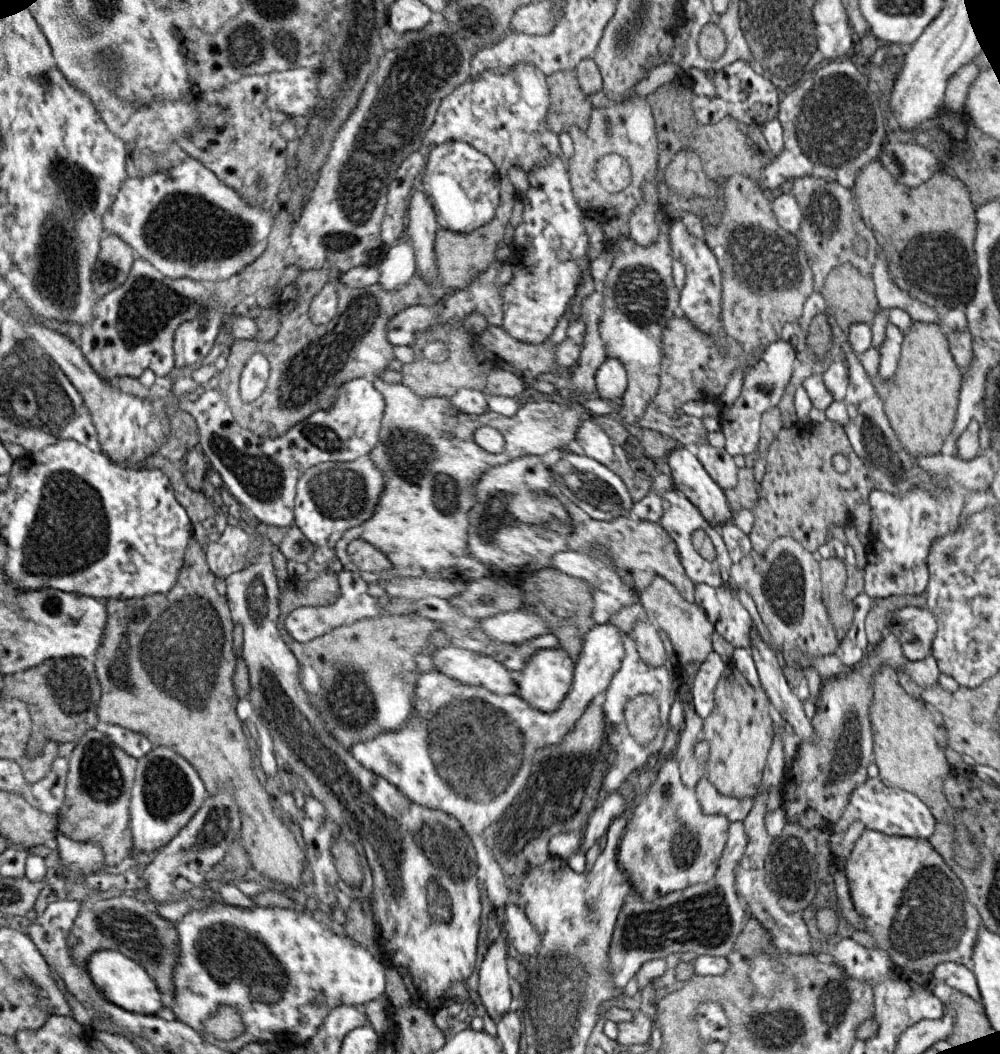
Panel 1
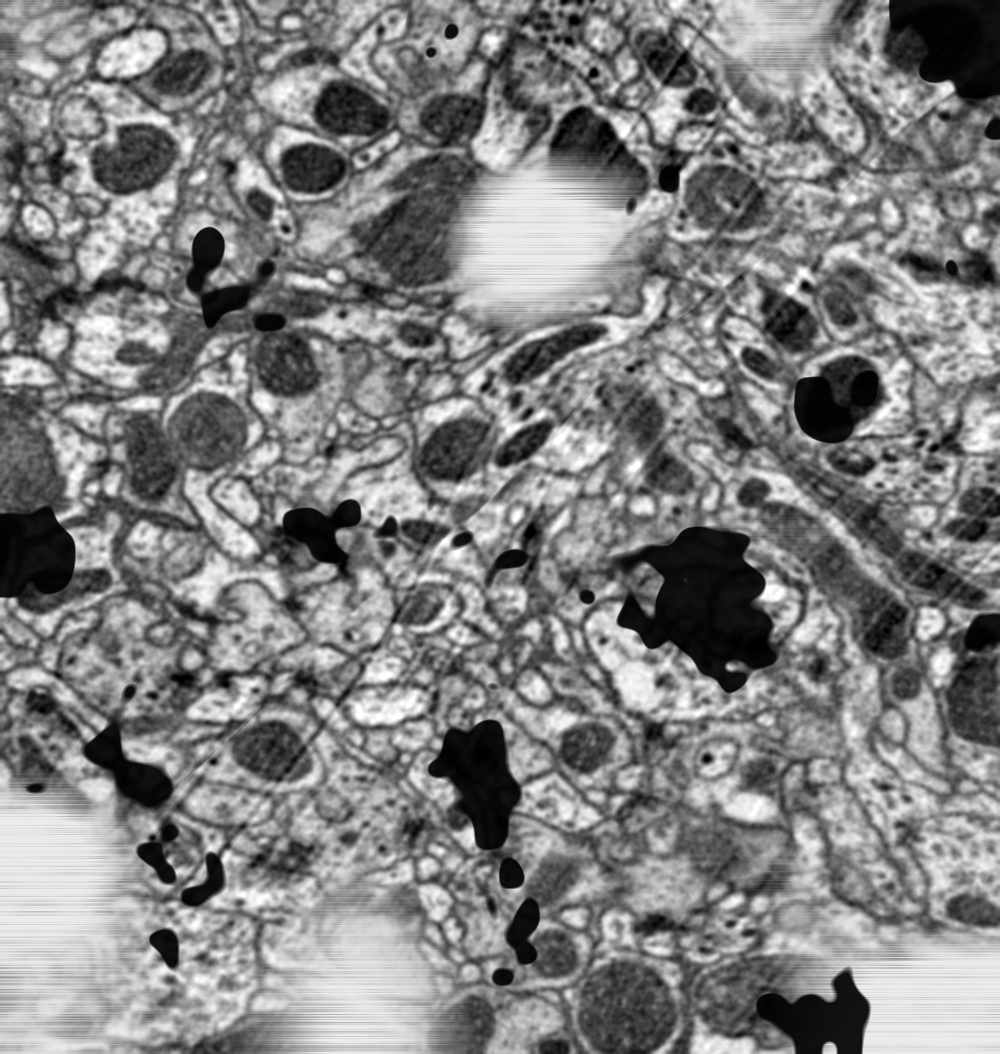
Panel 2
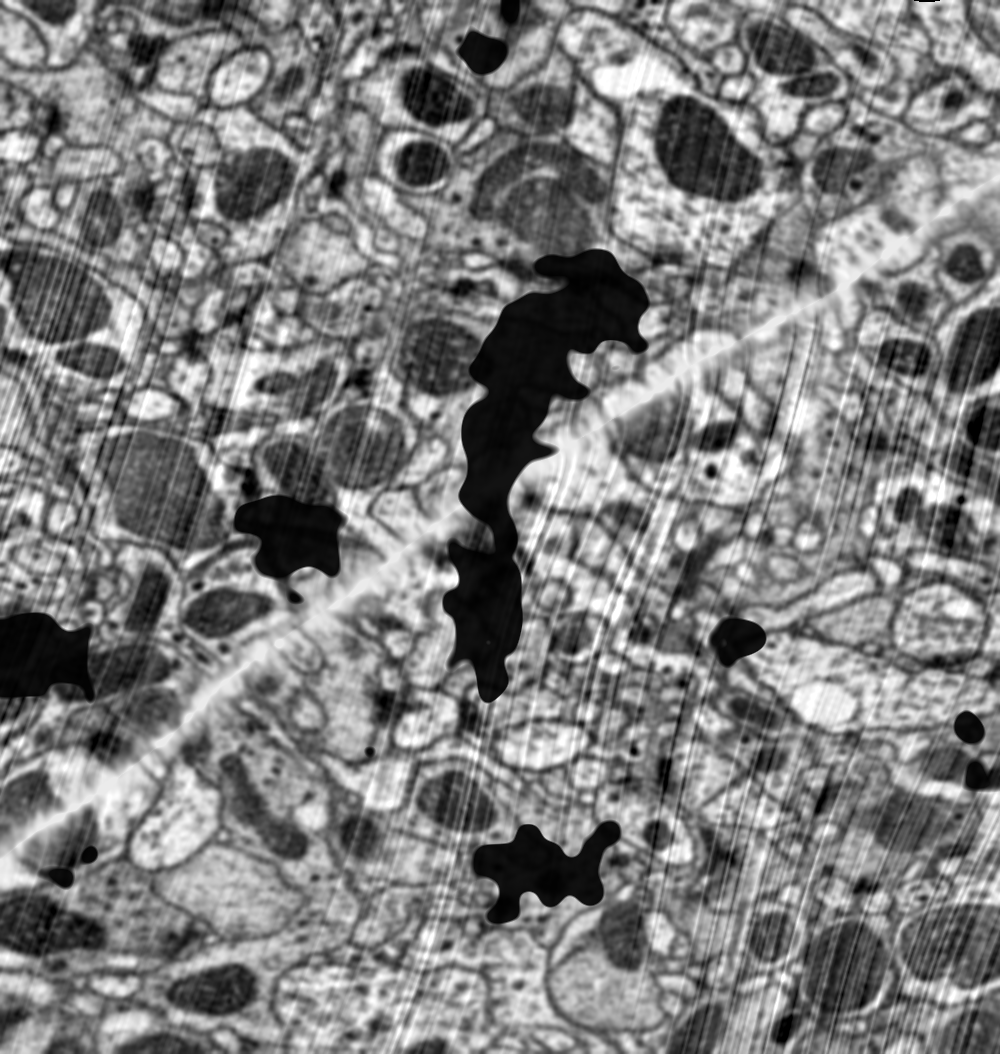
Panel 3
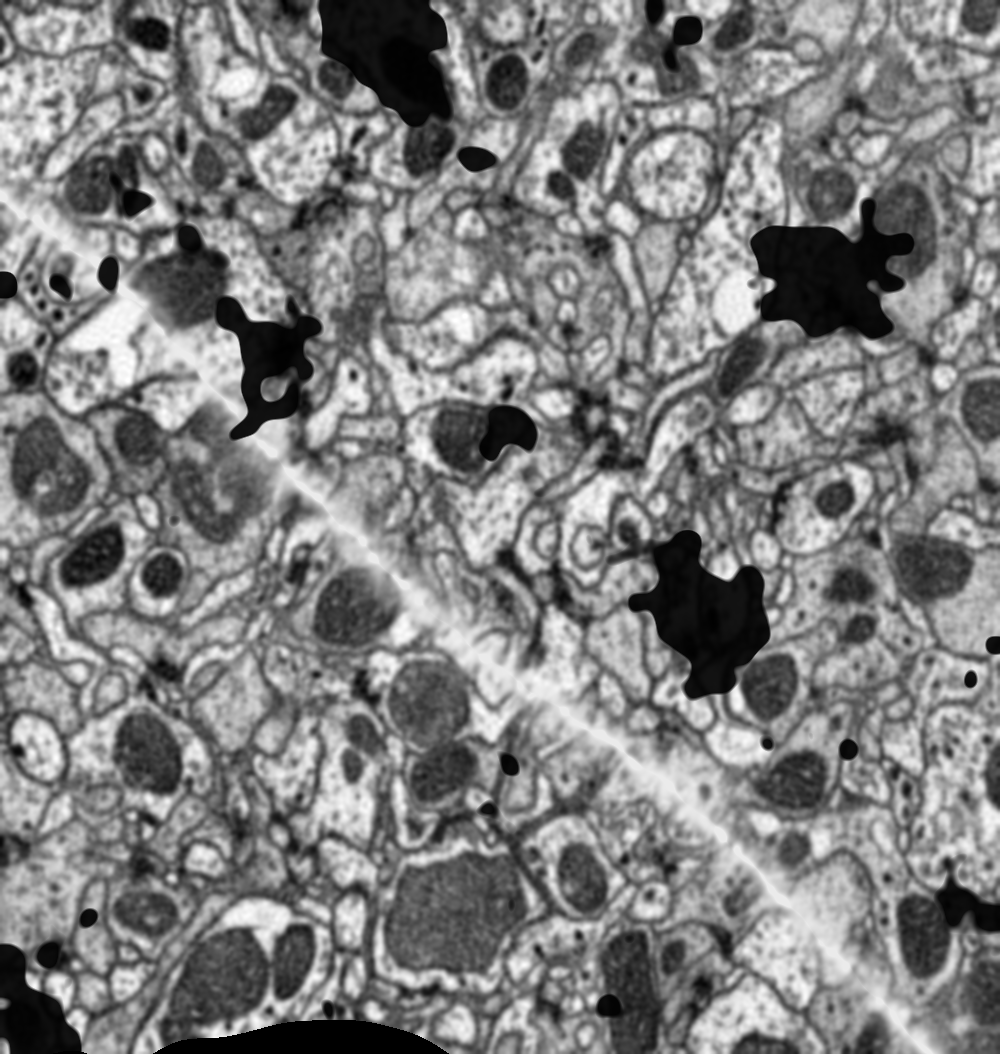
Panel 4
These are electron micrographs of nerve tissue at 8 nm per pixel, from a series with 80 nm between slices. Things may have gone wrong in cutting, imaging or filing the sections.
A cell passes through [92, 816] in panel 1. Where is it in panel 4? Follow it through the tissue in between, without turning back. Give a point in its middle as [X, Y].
[91, 575]

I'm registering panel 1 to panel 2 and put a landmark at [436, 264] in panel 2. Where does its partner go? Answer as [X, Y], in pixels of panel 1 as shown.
[200, 615]

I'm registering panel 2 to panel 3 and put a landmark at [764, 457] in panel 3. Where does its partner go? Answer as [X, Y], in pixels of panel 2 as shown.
[606, 424]

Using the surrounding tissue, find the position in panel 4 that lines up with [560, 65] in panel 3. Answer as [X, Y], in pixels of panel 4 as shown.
[96, 415]

